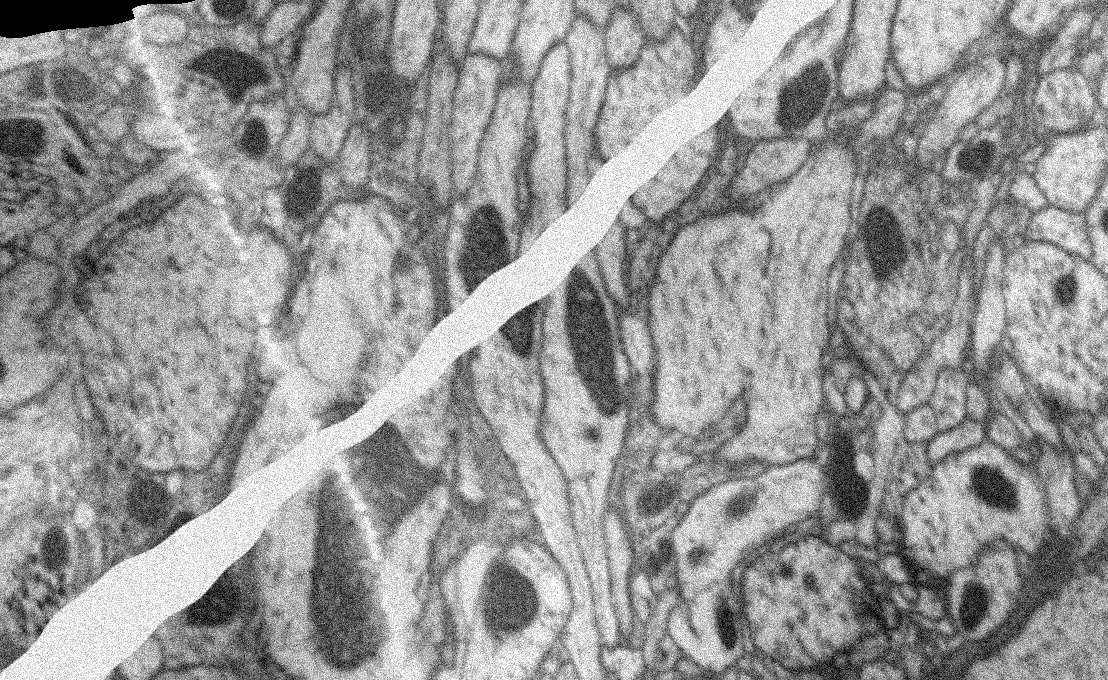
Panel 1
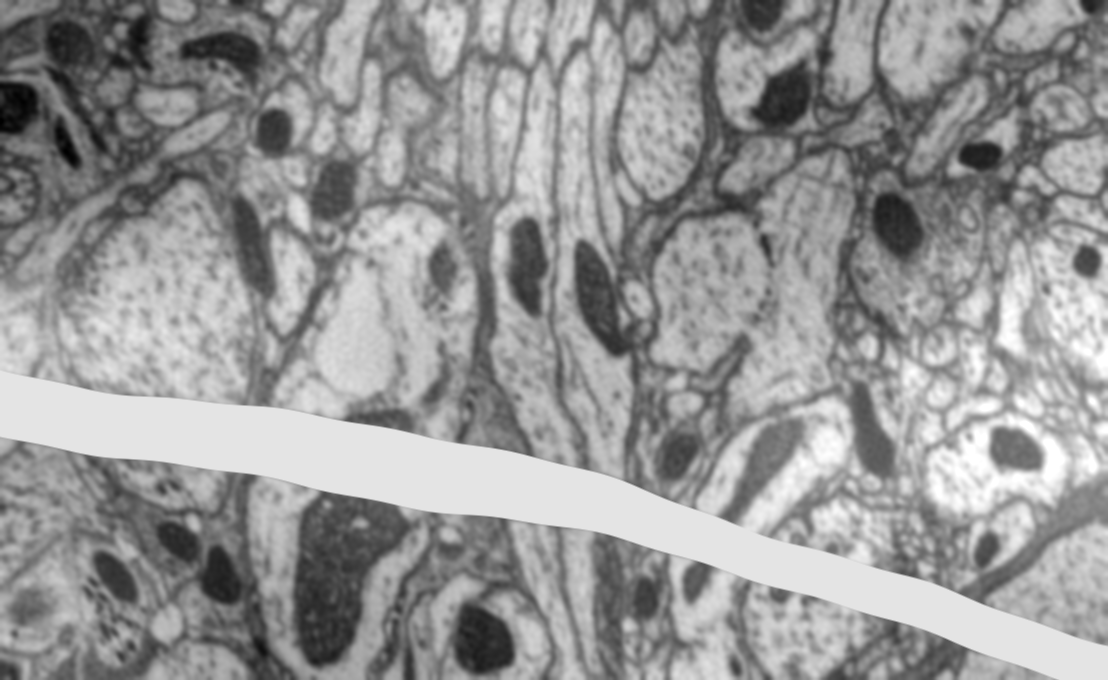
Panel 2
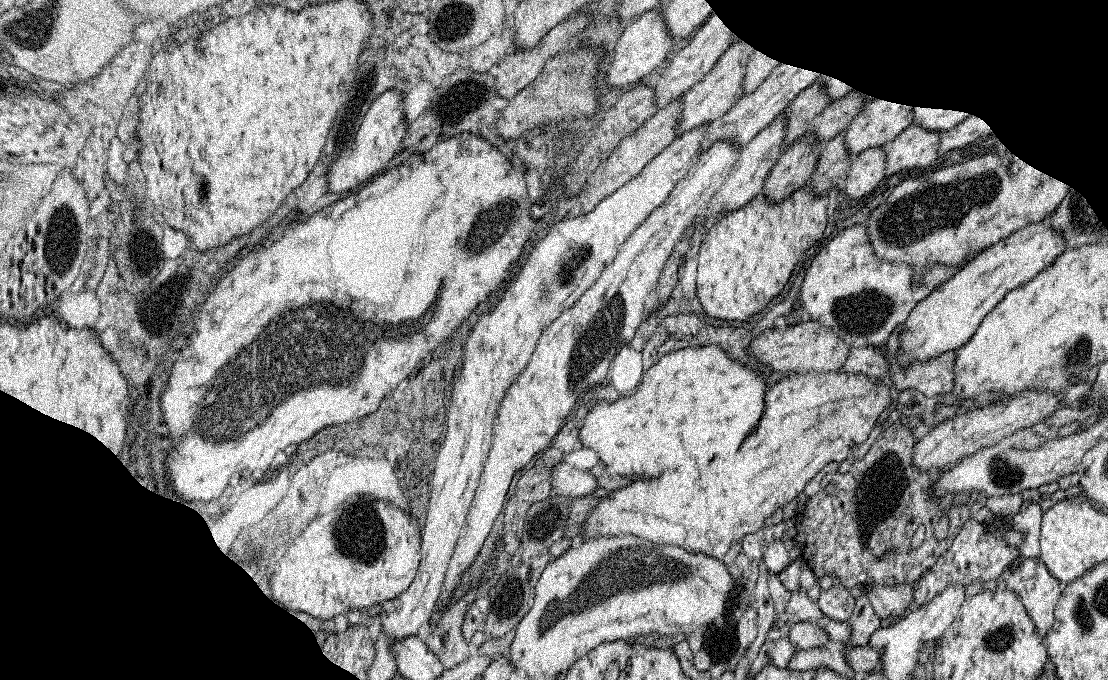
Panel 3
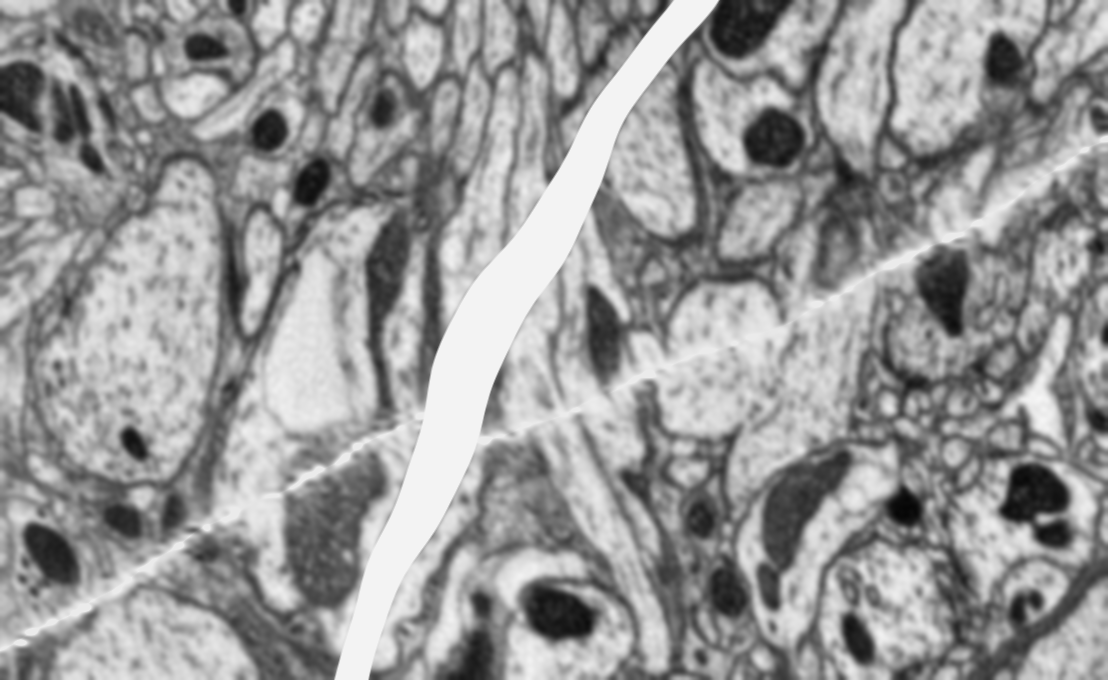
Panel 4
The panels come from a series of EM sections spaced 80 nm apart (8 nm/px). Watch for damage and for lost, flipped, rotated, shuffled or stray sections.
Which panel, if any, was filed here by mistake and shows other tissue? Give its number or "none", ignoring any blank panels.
none

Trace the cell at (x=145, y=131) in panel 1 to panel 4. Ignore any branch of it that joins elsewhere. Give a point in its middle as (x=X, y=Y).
(x=189, y=98)

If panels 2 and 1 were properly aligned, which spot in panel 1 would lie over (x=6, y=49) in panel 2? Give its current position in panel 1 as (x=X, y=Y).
(x=14, y=92)

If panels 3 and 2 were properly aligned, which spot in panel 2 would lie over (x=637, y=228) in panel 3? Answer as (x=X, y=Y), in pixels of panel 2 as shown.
(x=560, y=175)

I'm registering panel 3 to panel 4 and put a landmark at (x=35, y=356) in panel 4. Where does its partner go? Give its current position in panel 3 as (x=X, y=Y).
(x=159, y=64)

